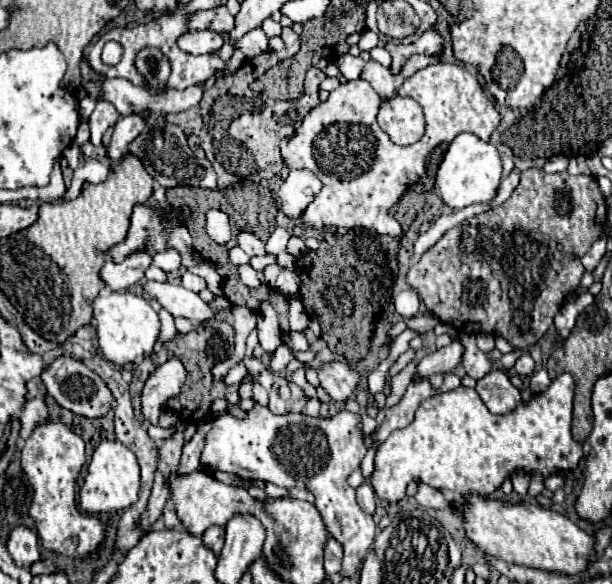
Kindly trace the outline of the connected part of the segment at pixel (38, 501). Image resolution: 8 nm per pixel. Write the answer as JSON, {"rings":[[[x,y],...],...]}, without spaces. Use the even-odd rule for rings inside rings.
{"rings":[[[62,422],[38,424],[20,448],[20,466],[34,492],[28,514],[36,522],[42,546],[48,552],[56,552],[72,560],[84,560],[92,554],[98,554],[106,540],[104,522],[78,506],[76,480],[82,472],[84,462],[84,440]]]}

